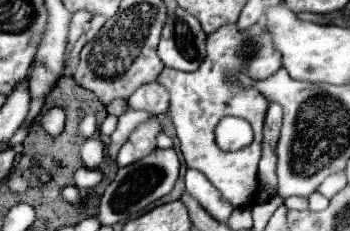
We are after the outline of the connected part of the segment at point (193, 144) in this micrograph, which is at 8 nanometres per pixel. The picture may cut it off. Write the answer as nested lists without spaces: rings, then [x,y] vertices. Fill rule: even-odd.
[[[257,23],[243,33],[239,33],[235,25],[225,25],[207,37],[207,57],[197,71],[183,73],[175,69],[163,69],[157,75],[157,83],[169,91],[169,115],[175,125],[179,149],[183,153],[187,167],[203,171],[209,177],[209,181],[223,193],[223,197],[235,207],[251,205],[259,189],[257,163],[261,159],[263,121],[269,101],[257,89],[241,89],[229,85],[223,73],[247,71],[253,79],[267,79],[279,67],[281,67],[281,57],[273,49],[271,35],[263,29],[263,25]],[[227,115],[237,115],[249,121],[255,131],[253,143],[235,153],[221,151],[215,143],[215,127]]]

